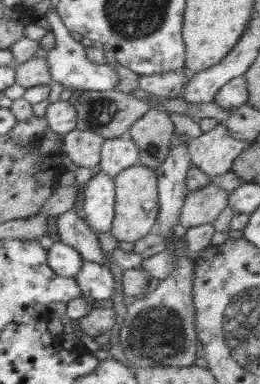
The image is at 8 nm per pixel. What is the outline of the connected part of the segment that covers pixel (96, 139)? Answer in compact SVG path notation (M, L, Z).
M73 130L65 135L65 150L72 161L79 166L93 168L102 162L102 151L108 138L95 130Z

